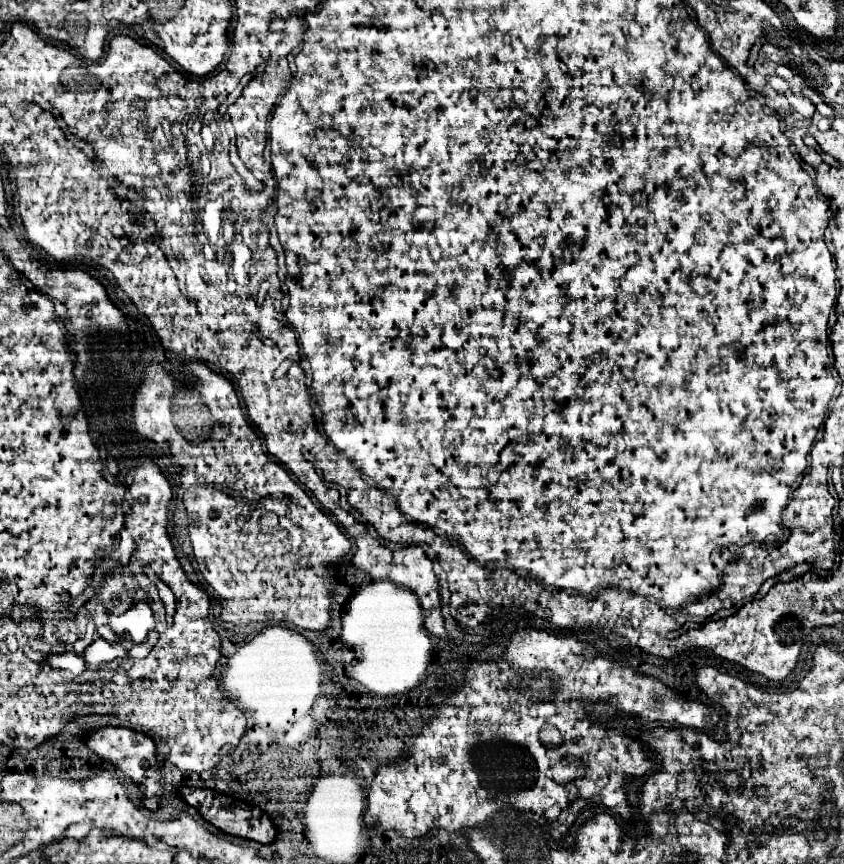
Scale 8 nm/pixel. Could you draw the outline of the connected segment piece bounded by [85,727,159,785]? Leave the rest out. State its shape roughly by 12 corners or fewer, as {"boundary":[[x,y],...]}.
{"boundary":[[121,727],[91,731],[91,751],[137,785],[159,763],[145,733]]}

